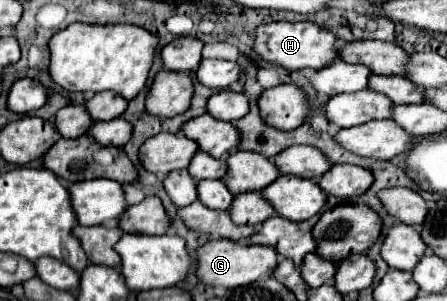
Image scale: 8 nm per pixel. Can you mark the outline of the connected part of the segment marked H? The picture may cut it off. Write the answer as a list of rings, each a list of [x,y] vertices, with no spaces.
[[[271,22],[271,24],[265,24],[265,26],[259,26],[257,32],[255,32],[255,44],[253,44],[253,50],[273,62],[273,64],[279,64],[287,70],[303,70],[303,68],[313,68],[313,70],[321,70],[321,66],[329,66],[329,62],[337,60],[339,58],[339,52],[341,52],[341,40],[313,24],[313,22]]]

